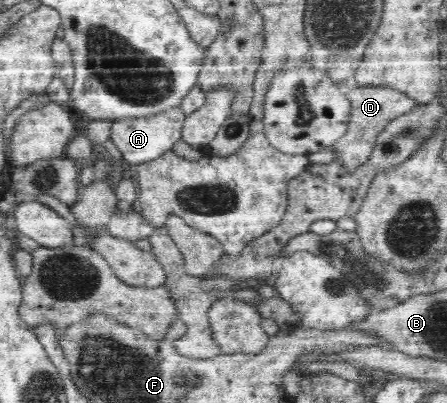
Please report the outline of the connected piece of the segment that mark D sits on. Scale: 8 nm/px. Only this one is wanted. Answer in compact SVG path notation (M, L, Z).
M350 84L347 86L346 94L346 99L350 103L349 130L330 147L335 148L335 152L337 152L337 157L333 159L334 163L339 163L344 173L353 173L357 167L360 167L371 157L377 138L381 135L381 131L393 121L393 118L409 113L411 109L419 106L420 103L396 89L381 86L356 86Z

